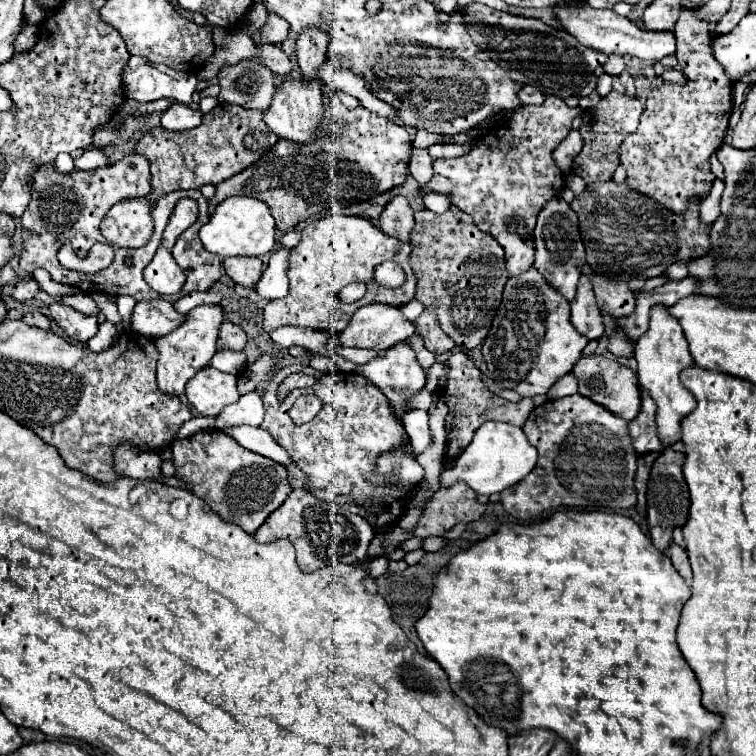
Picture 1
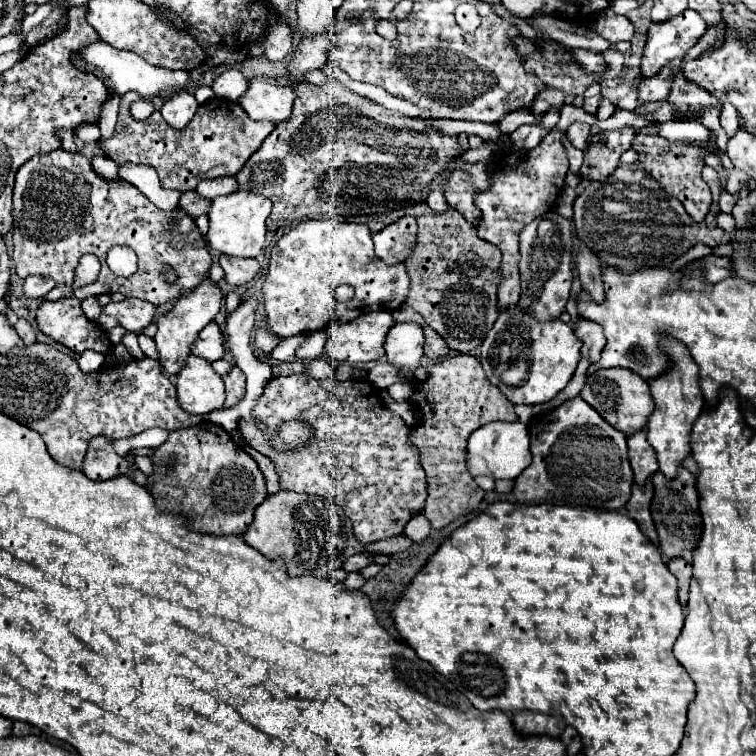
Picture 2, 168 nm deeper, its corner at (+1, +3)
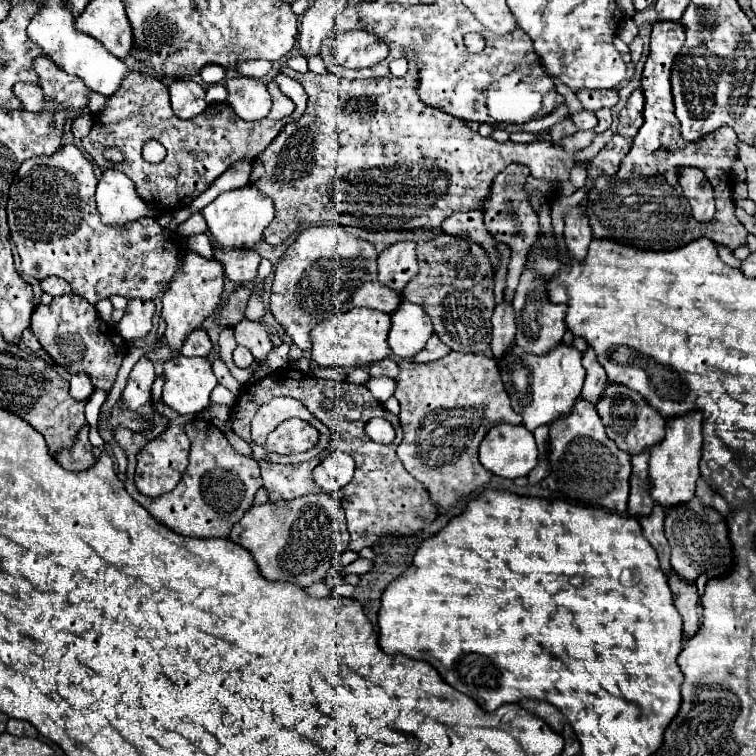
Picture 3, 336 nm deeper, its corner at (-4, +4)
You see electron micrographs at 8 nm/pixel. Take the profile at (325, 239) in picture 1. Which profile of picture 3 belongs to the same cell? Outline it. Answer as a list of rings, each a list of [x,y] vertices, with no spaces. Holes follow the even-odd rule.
[[[336,226],[306,228],[286,248],[274,274],[270,312],[298,348],[310,350],[310,330],[330,320],[330,316],[344,314],[358,306],[384,314],[392,314],[398,308],[402,296],[378,282],[376,258],[378,254],[370,242],[348,236]]]

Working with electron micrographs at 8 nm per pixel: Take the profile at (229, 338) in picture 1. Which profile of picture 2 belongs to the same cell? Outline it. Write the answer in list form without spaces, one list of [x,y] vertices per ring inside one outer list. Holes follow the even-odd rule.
[[[213,321],[209,323],[197,337],[195,345],[193,345],[193,355],[203,357],[207,361],[217,361],[225,355],[225,335],[221,331],[221,327]]]

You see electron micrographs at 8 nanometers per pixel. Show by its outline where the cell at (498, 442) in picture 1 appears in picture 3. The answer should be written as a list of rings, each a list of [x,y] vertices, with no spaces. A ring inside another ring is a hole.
[[[496,424],[480,444],[480,462],[500,478],[526,476],[538,464],[538,448],[524,426]]]

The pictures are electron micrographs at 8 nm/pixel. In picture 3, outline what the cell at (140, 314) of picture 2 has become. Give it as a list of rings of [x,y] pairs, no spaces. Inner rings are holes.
[[[128,300],[126,312],[116,324],[116,330],[120,336],[124,336],[128,342],[136,338],[144,338],[152,328],[152,316],[154,316],[154,302],[152,300]]]

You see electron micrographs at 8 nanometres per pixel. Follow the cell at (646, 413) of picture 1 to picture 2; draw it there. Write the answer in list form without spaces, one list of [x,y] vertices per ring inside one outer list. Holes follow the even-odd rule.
[[[645,429],[629,435],[627,443],[629,443],[629,461],[631,461],[631,467],[635,473],[635,483],[643,485],[645,479],[659,469],[657,453],[653,453],[653,449],[647,441]]]

